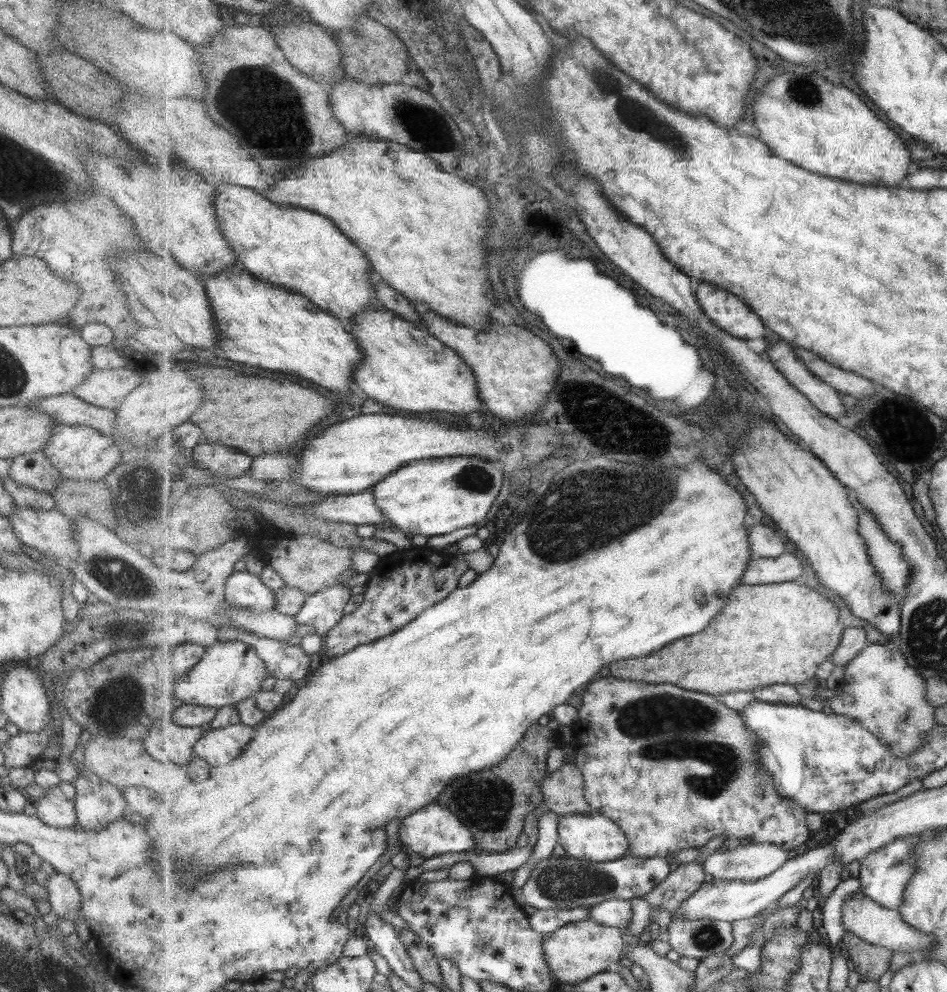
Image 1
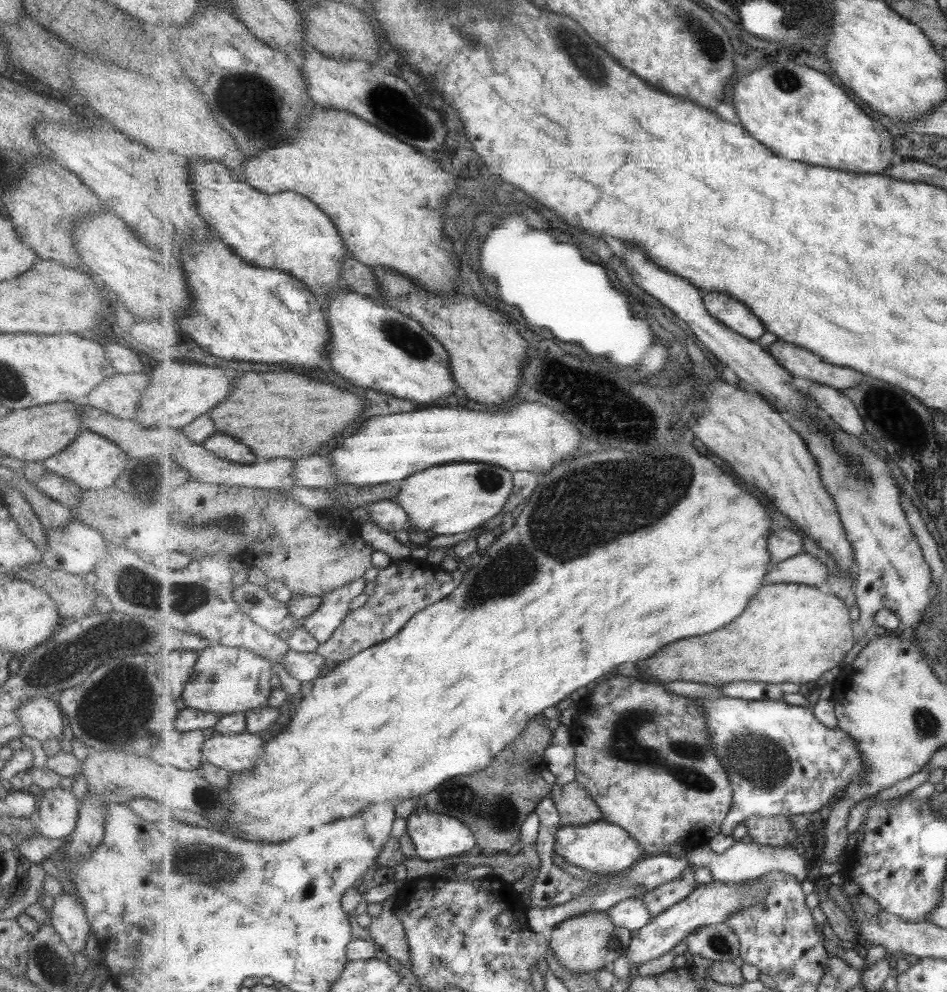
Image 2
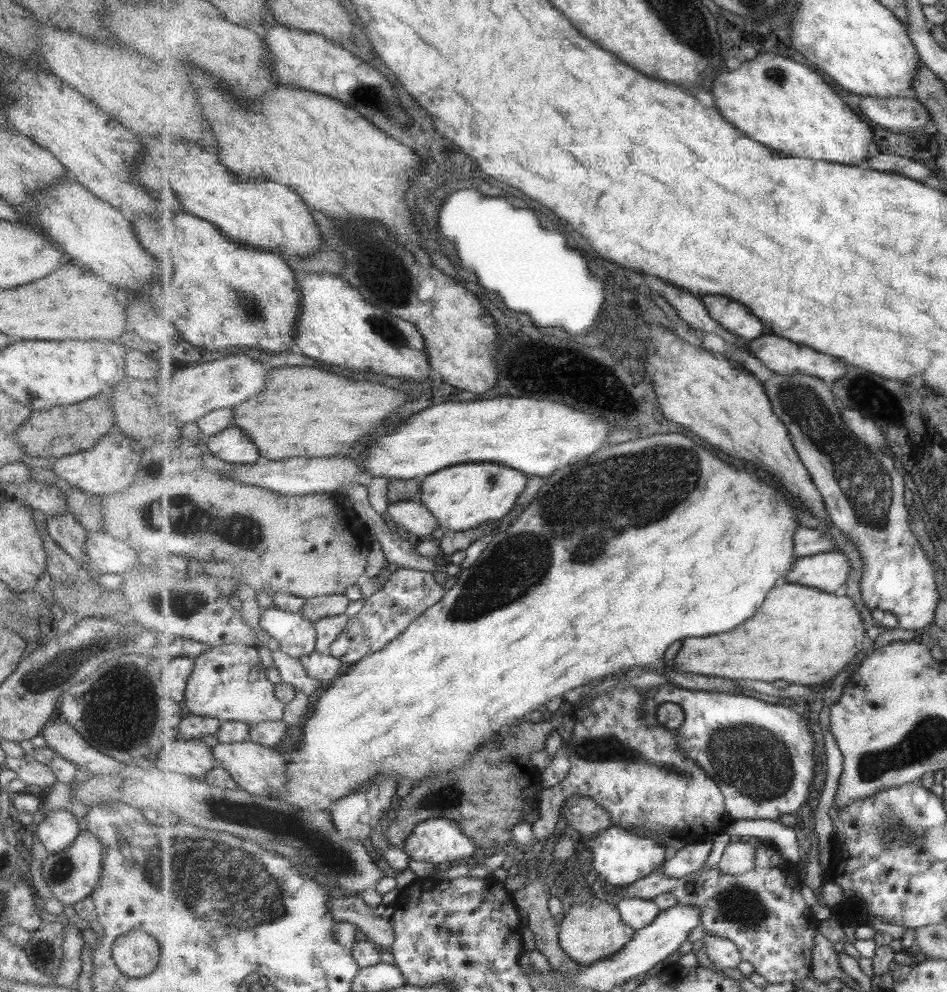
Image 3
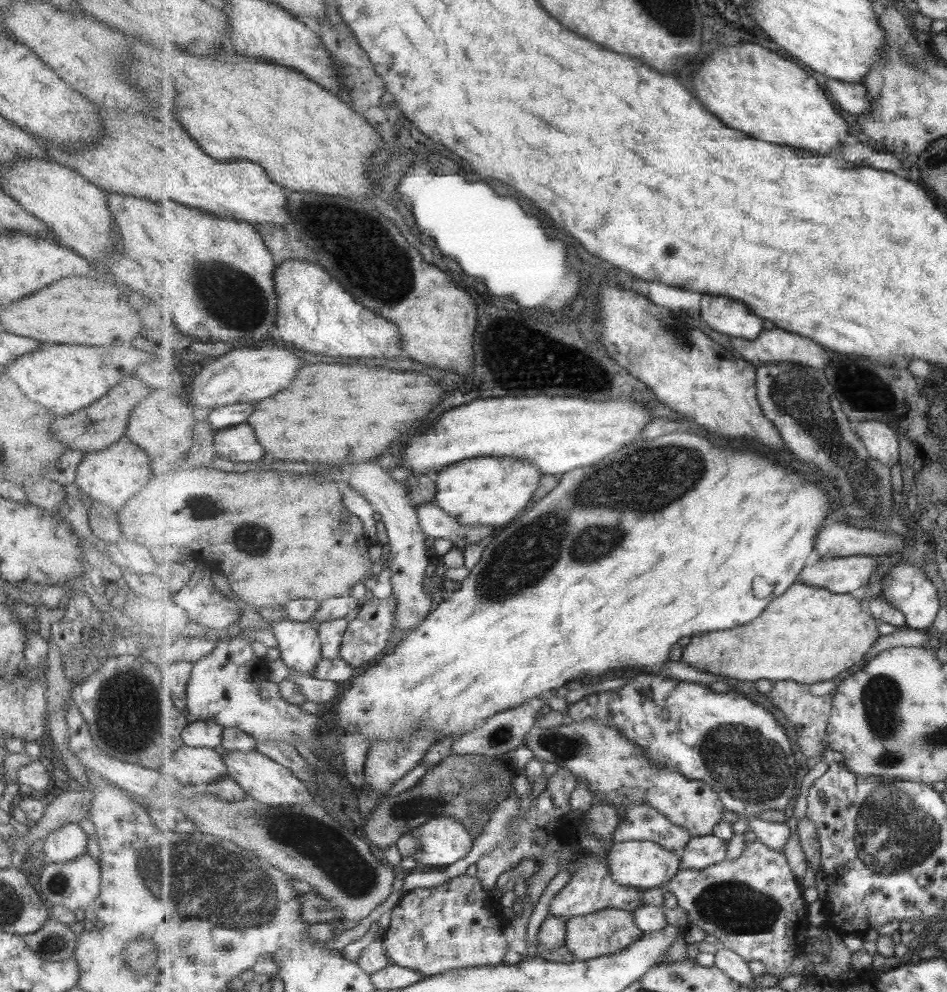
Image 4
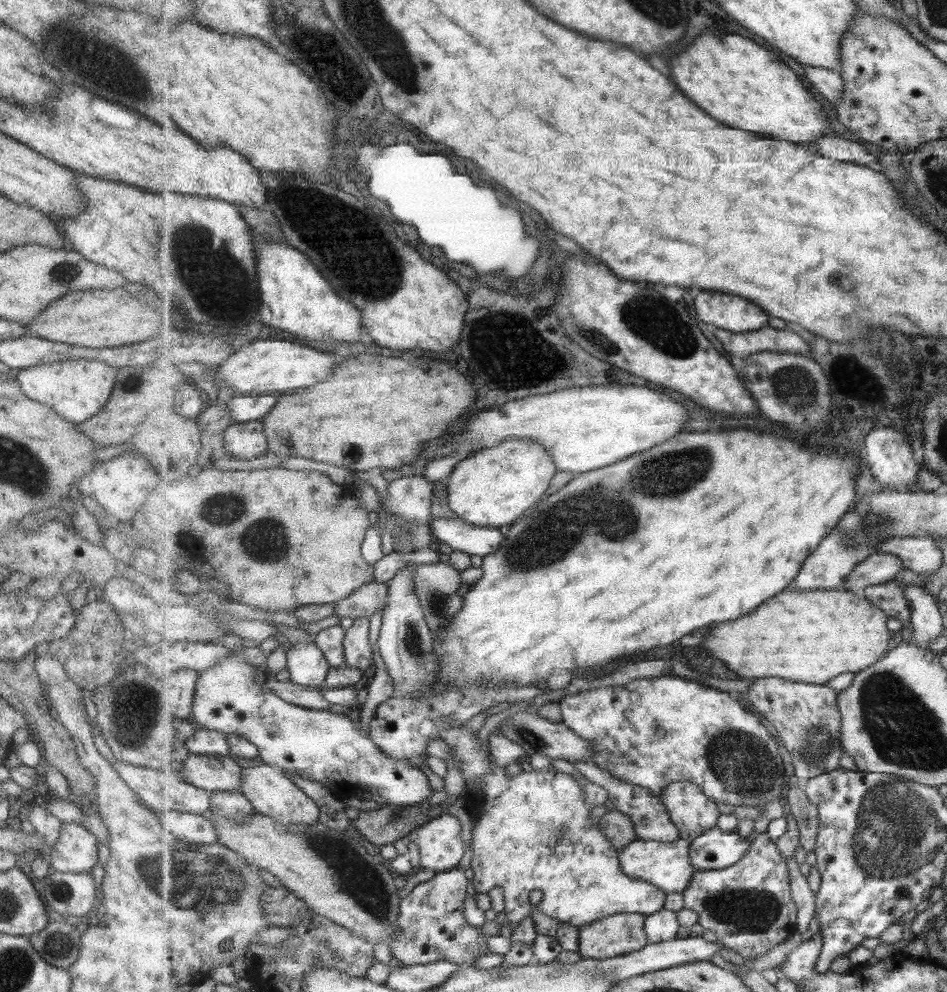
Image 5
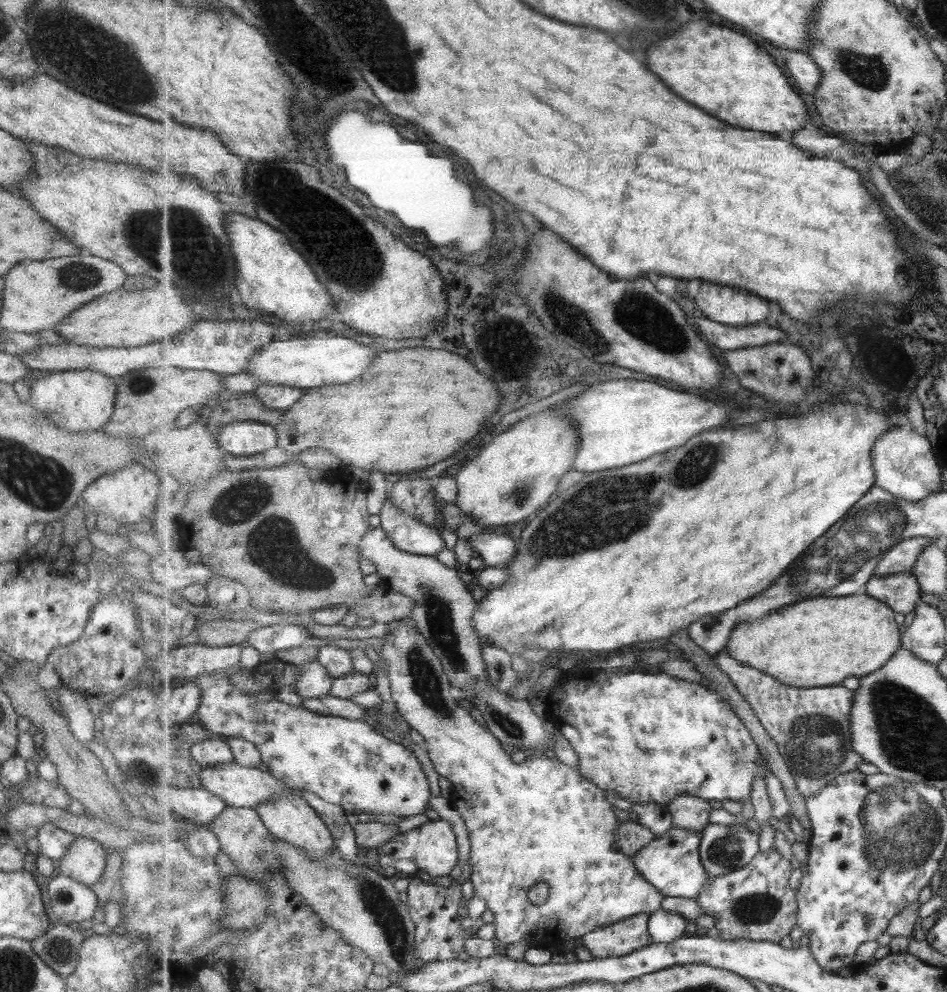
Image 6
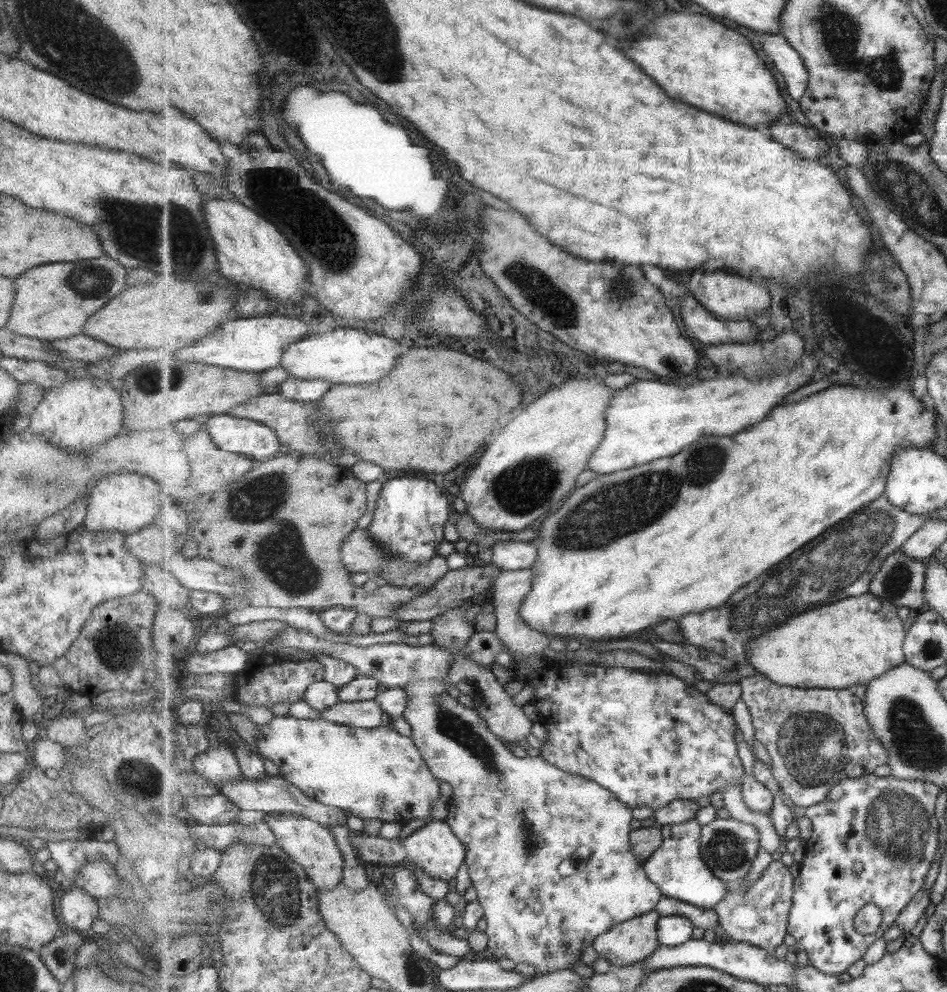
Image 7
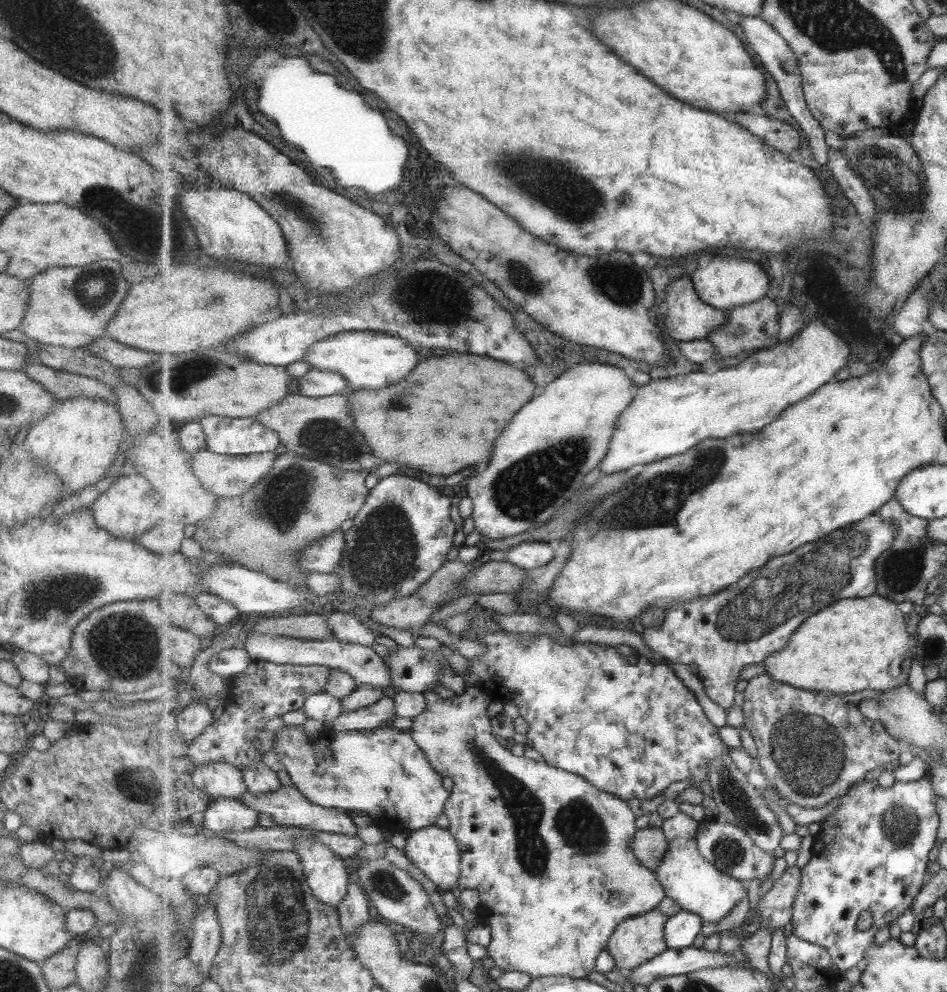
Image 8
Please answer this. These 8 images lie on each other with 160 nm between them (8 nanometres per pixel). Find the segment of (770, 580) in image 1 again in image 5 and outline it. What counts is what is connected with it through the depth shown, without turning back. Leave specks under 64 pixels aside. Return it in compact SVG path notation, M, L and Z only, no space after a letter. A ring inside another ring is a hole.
M869 551L867 559L857 564L857 568L845 578L843 589L867 589L887 582L900 580L901 571L905 570L904 562L899 557L889 553Z

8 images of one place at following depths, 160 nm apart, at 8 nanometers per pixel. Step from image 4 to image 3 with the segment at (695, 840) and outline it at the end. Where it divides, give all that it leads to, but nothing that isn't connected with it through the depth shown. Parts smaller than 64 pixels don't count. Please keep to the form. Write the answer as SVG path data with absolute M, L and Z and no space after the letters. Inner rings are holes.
M711 839L700 843L686 844L681 850L672 852L661 869L669 878L685 878L685 876L704 868L713 847L714 841Z

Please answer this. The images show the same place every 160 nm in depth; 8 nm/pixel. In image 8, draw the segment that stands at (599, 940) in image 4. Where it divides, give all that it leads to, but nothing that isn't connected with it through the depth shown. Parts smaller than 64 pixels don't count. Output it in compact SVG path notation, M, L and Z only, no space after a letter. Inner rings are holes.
M657 908L643 916L624 920L608 942L607 949L613 955L616 966L620 970L627 972L640 967L643 963L649 962L654 956L659 956L669 949L665 938L665 925L669 917L669 915Z

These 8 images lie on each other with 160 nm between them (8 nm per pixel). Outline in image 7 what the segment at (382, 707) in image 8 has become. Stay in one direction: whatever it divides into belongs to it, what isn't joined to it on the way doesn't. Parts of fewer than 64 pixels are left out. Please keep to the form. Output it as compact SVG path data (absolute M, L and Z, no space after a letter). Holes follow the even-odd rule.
M375 699L359 702L339 701L316 715L338 725L372 729L381 726L383 711Z

